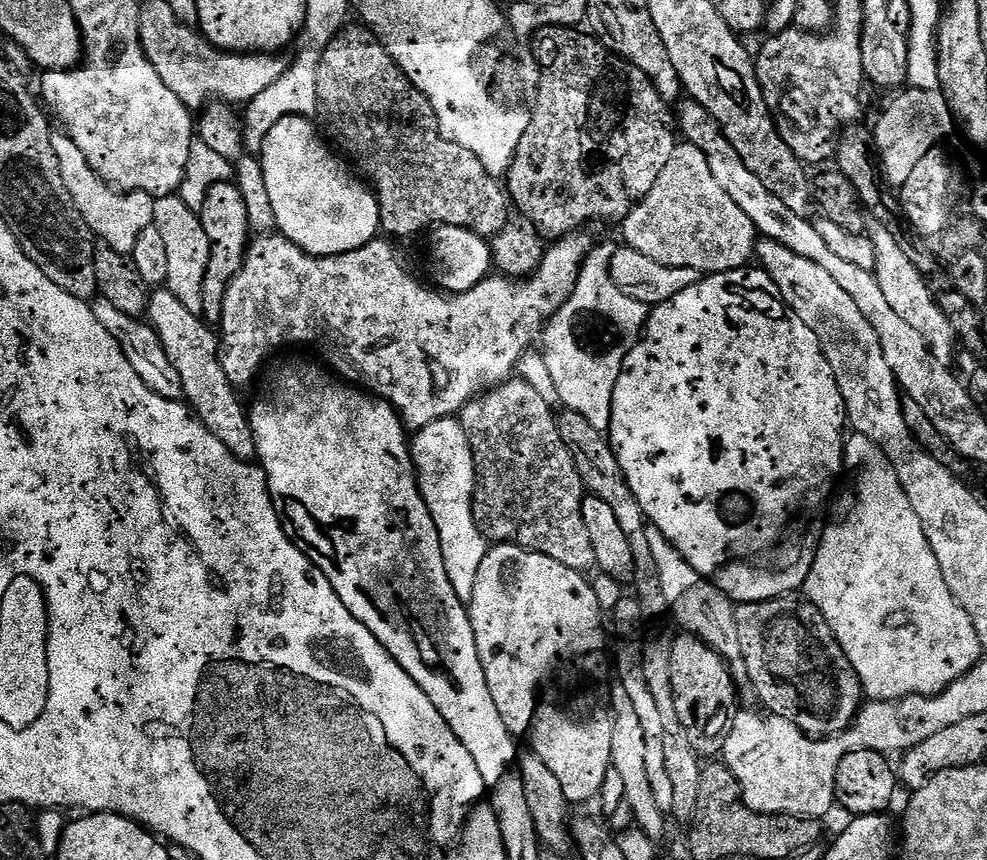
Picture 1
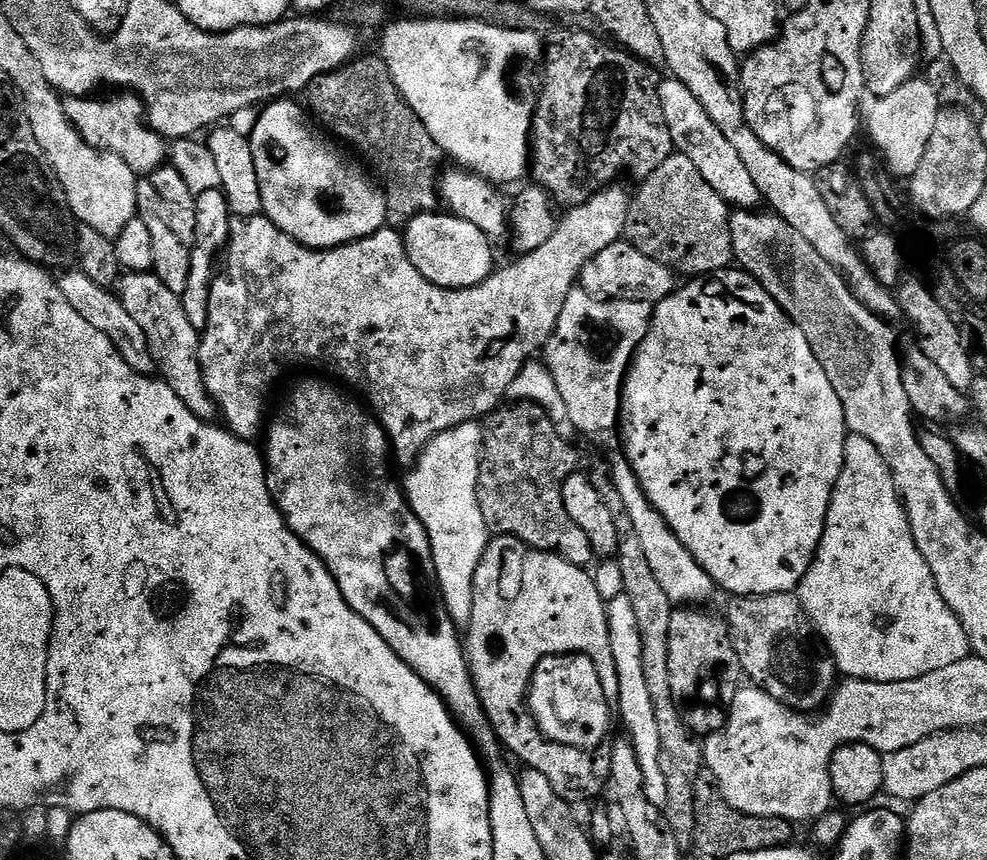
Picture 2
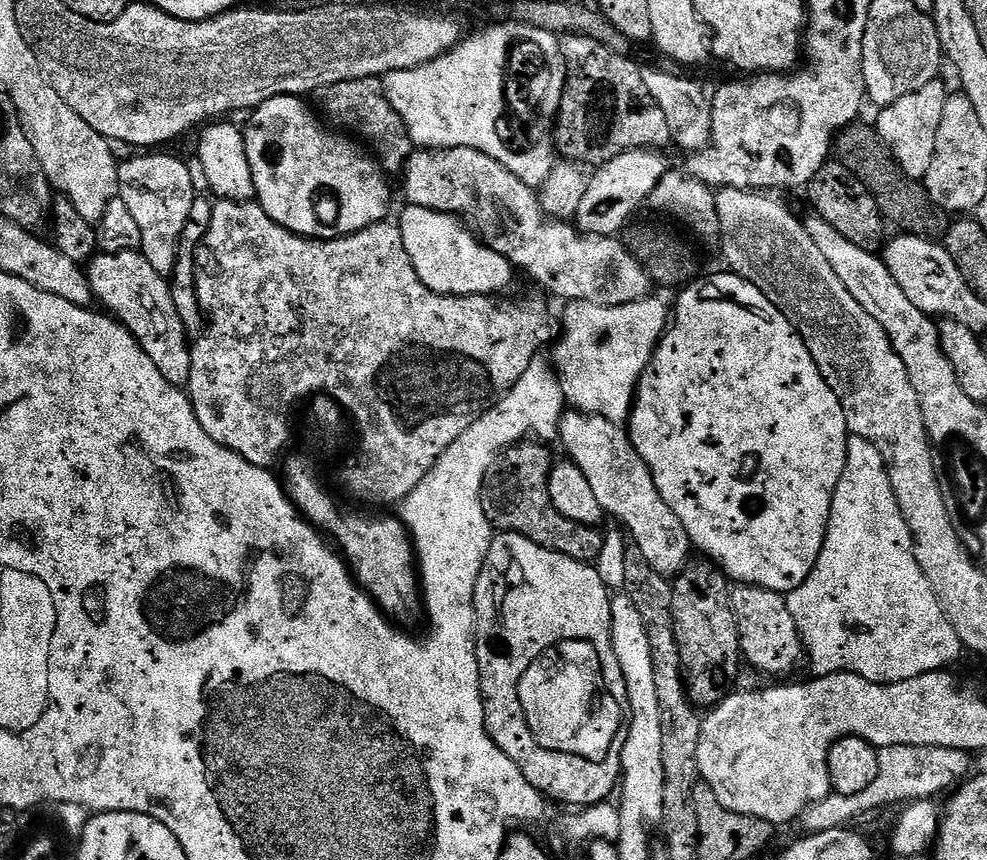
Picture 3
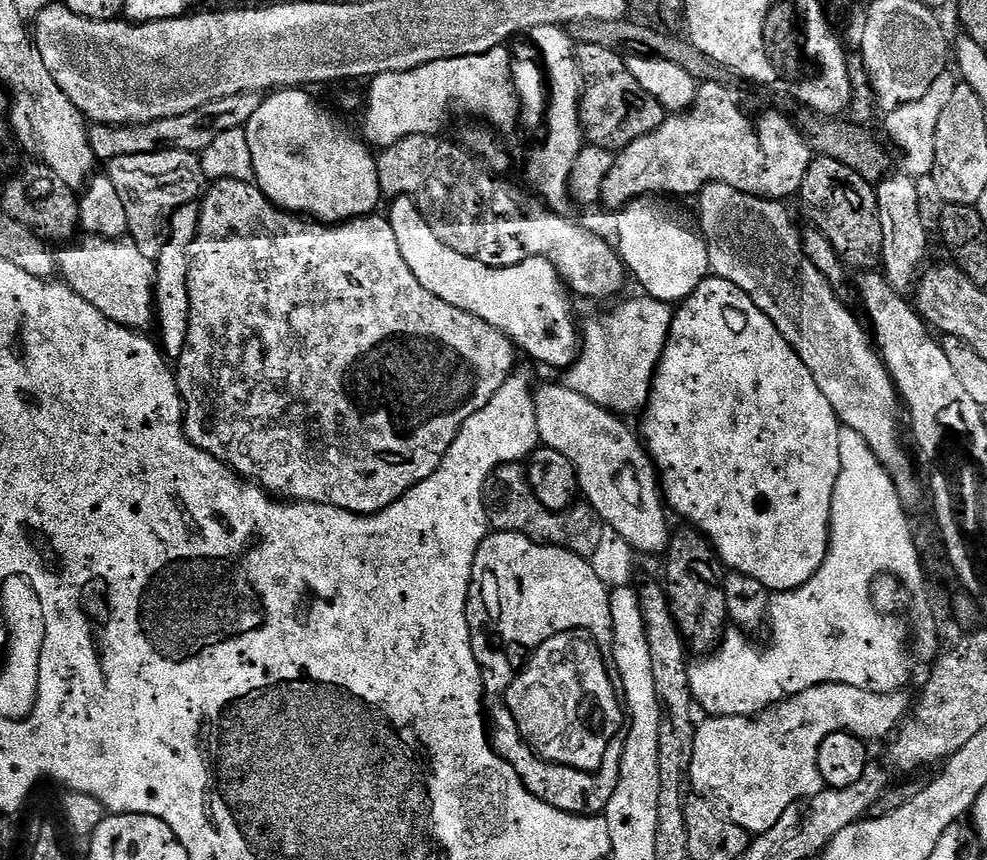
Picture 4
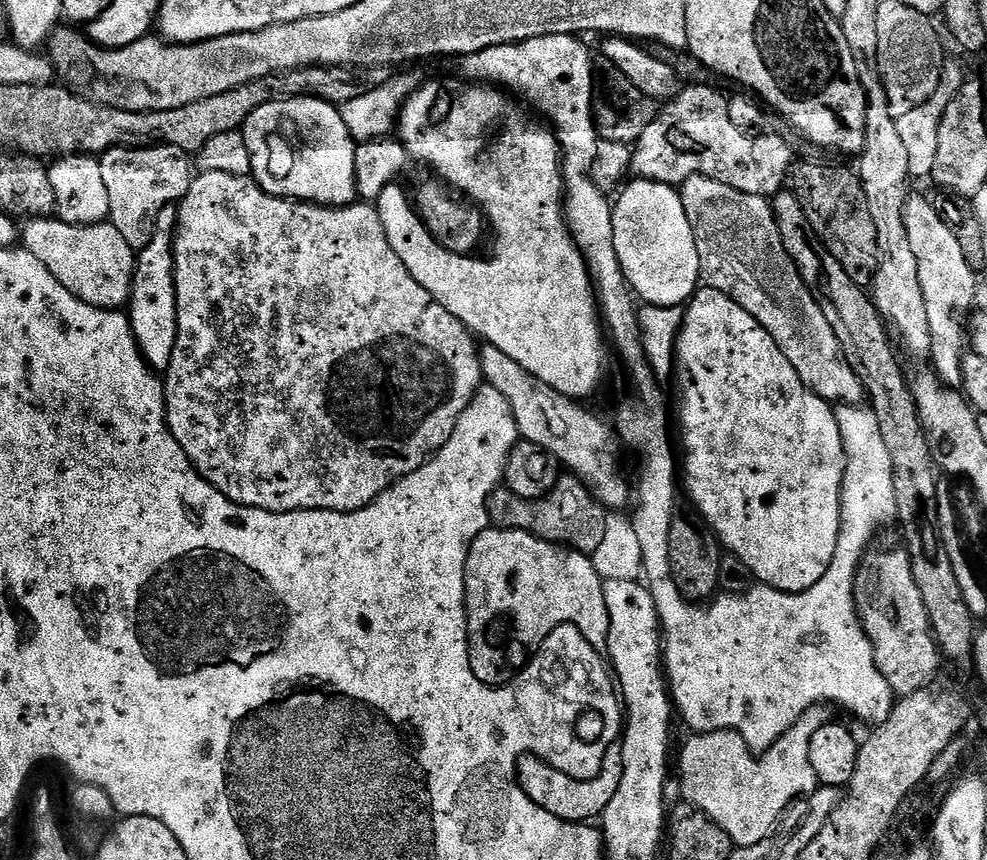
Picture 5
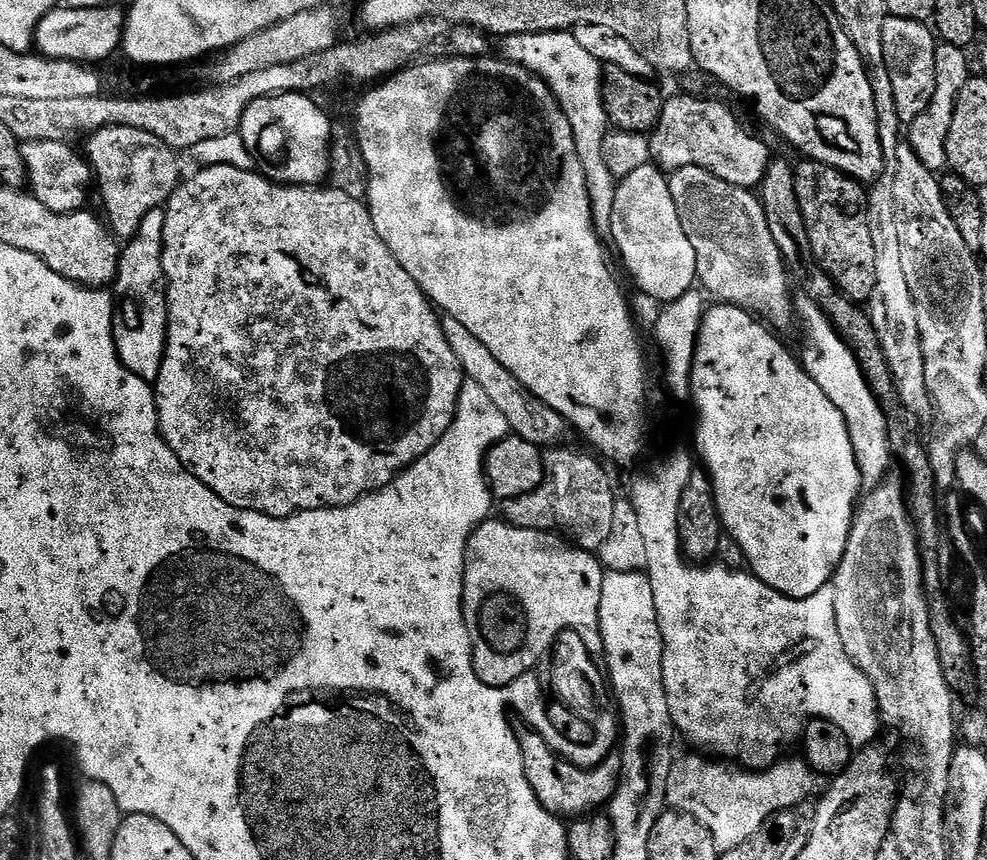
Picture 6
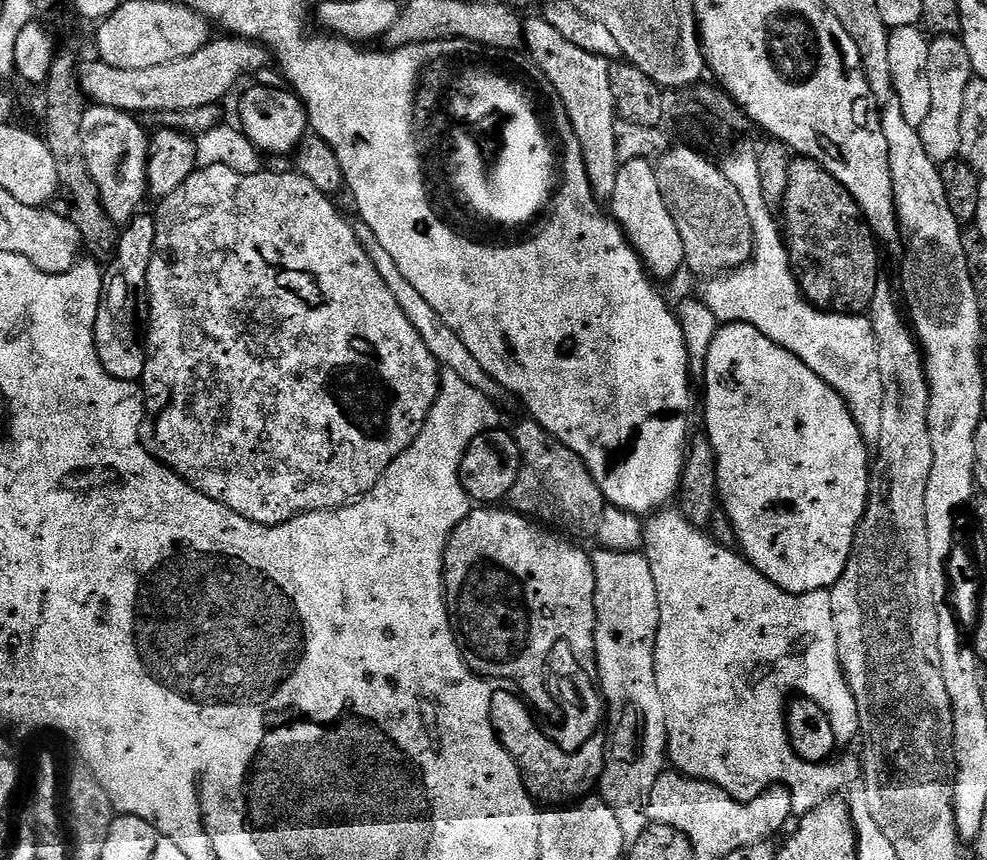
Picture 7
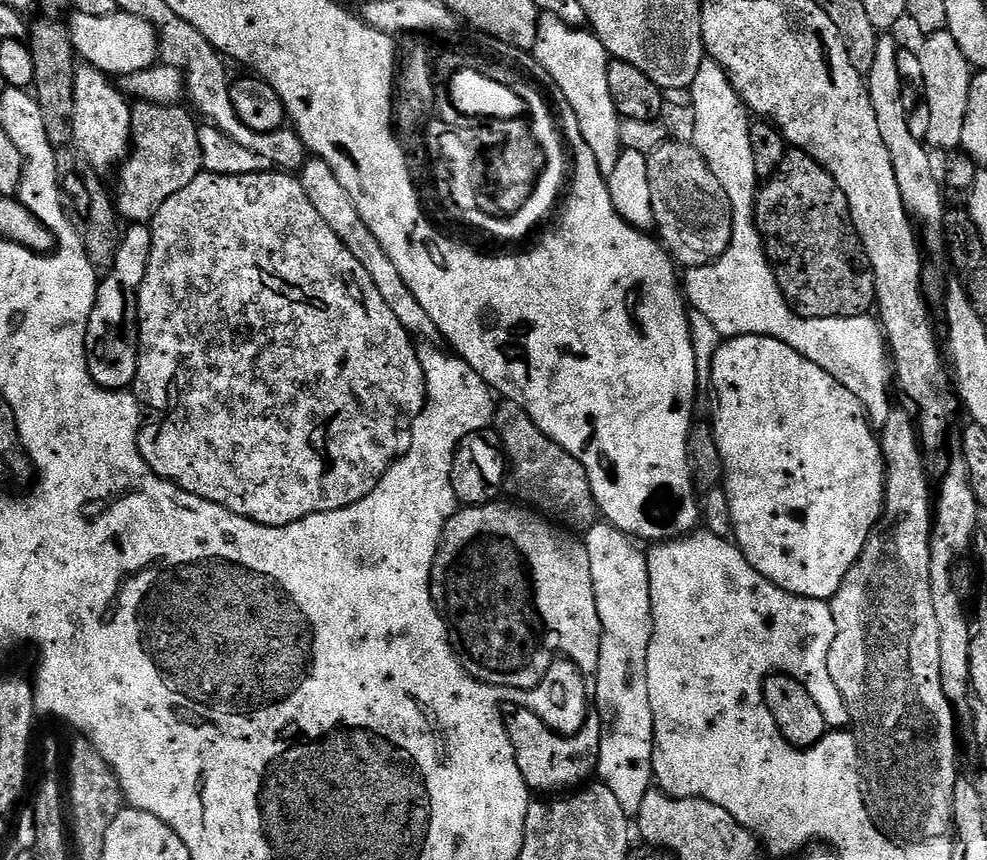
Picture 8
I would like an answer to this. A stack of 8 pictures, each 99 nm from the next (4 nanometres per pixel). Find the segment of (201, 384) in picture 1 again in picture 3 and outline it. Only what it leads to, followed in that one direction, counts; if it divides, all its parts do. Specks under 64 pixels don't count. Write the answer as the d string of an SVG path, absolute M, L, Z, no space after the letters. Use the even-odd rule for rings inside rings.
M139 250L97 254L92 257L86 271L93 297L99 303L101 300L105 304L103 307L131 332L150 362L158 366L162 378L177 386L187 385L192 365L192 344L165 276L158 274Z

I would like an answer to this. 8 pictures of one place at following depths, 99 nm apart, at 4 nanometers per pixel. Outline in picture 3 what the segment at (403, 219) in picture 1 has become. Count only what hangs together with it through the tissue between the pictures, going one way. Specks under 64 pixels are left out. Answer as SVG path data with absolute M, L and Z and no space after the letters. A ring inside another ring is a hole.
M371 76L370 78L351 80L350 82L329 84L327 88L323 89L320 98L320 104L324 107L325 112L323 112L323 115L329 121L332 119L337 124L333 124L337 129L343 130L353 137L361 136L361 138L356 138L359 138L371 149L385 173L399 173L403 169L409 156L414 151L414 145L404 128L403 122L400 121L400 115L392 109L386 98L384 81L381 77Z

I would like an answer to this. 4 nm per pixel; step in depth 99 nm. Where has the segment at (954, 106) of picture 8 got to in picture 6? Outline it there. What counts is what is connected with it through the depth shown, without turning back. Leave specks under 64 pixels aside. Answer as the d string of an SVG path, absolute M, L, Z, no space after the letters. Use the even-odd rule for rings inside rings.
M937 43L934 54L934 70L936 71L936 85L934 98L930 98L930 106L918 114L906 132L907 143L911 144L914 154L930 171L937 174L945 171L948 159L946 158L946 138L950 134L950 122L954 122L954 106L958 102L958 94L962 86L966 86L970 69L968 69L969 53L953 44Z

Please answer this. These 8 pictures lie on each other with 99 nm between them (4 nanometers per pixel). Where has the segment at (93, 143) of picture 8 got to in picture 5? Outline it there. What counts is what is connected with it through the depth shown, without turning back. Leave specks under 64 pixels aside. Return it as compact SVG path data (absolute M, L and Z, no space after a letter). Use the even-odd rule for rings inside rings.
M169 144L112 148L103 153L99 161L106 190L110 193L110 222L134 250L150 246L160 211L167 204L179 202L190 190L194 179L193 161L183 150Z

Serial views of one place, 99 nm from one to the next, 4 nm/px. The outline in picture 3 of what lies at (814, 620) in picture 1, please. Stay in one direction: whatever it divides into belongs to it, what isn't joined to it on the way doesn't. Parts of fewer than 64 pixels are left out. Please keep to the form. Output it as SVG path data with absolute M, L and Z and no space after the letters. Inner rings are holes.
M753 584L733 587L728 601L734 610L734 622L740 635L740 654L752 668L757 668L764 676L788 678L792 671L802 664L802 645L787 599L779 592L771 592Z

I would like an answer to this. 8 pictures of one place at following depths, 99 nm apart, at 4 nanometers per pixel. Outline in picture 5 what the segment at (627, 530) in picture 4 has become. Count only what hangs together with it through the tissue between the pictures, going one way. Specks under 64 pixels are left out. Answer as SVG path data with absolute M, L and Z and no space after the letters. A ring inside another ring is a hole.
M484 344L480 348L480 365L484 371L487 387L498 390L510 402L510 410L523 439L542 446L554 458L559 460L565 469L568 468L584 480L591 495L608 510L624 510L630 504L630 480L620 473L620 452L622 444L617 433L600 416L595 416L579 400L571 400L554 390L546 382L534 378L514 358L506 358L502 350L493 344Z

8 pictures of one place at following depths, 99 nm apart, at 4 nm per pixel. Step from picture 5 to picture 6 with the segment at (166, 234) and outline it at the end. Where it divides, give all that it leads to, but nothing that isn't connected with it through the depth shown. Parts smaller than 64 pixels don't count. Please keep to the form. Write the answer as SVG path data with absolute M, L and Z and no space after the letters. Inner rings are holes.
M155 208L146 214L142 220L142 226L138 228L138 234L123 245L120 253L120 266L116 271L114 289L114 304L118 309L118 315L112 321L112 332L116 336L116 349L120 360L138 378L154 382L162 370L162 358L168 341L168 283L162 266L162 246L164 245L164 231L166 230L166 214L164 208Z

